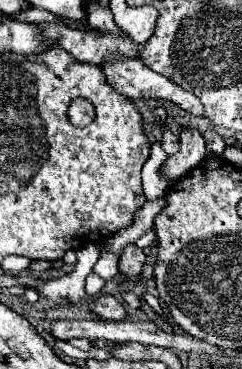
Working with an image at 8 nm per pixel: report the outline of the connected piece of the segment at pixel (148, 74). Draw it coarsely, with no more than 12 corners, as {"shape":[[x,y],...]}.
{"shape":[[140,61],[102,65],[108,83],[128,99],[162,99],[204,117],[194,93]]}

